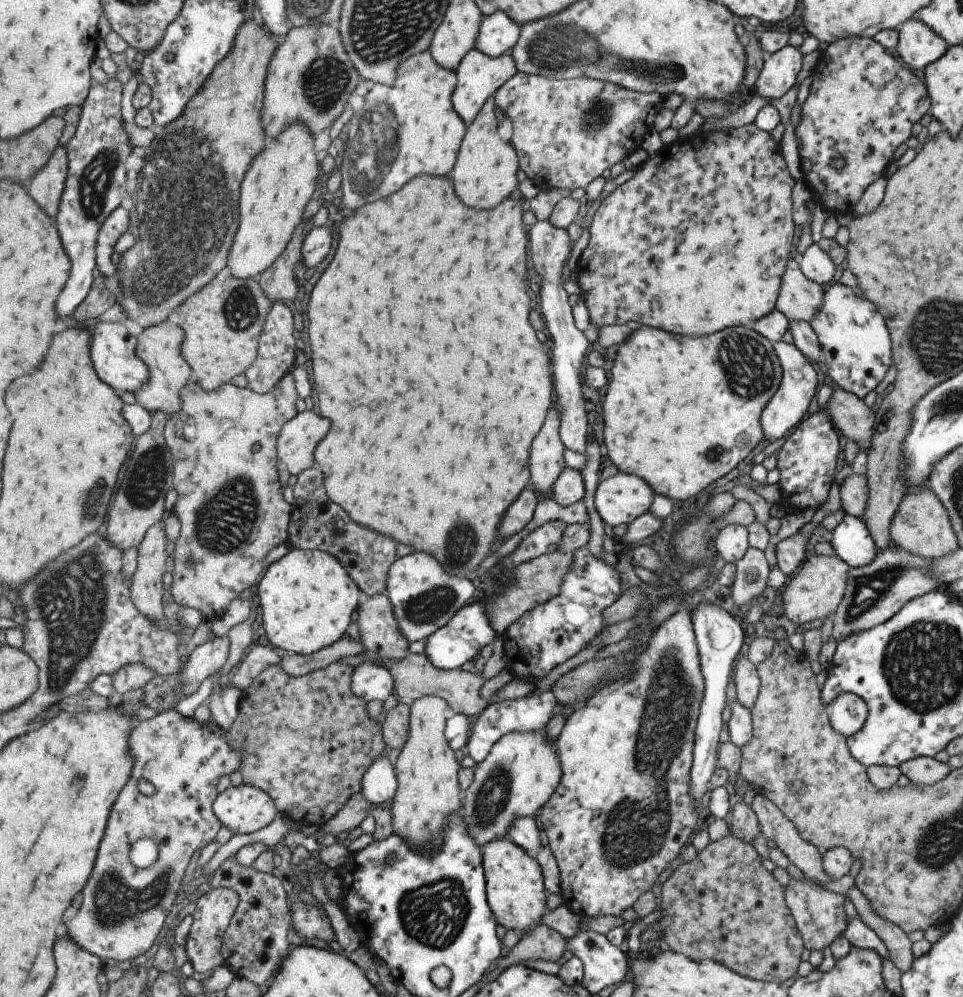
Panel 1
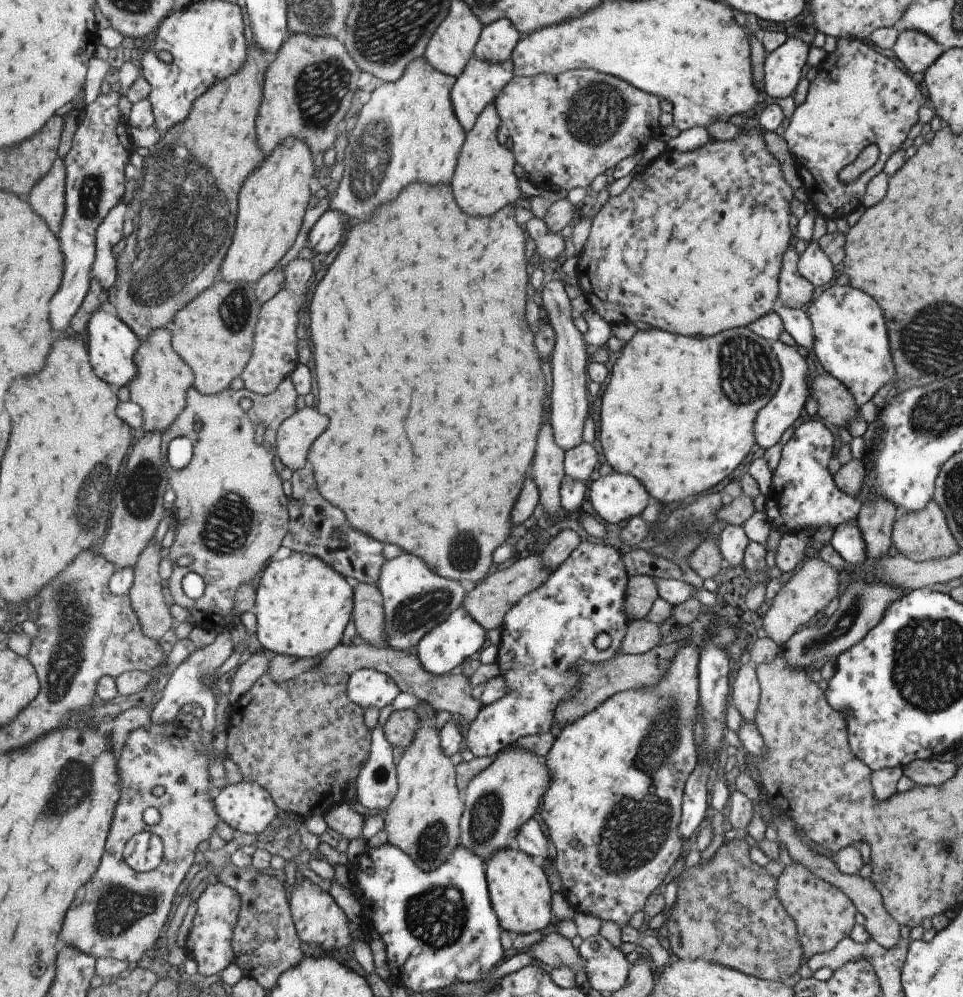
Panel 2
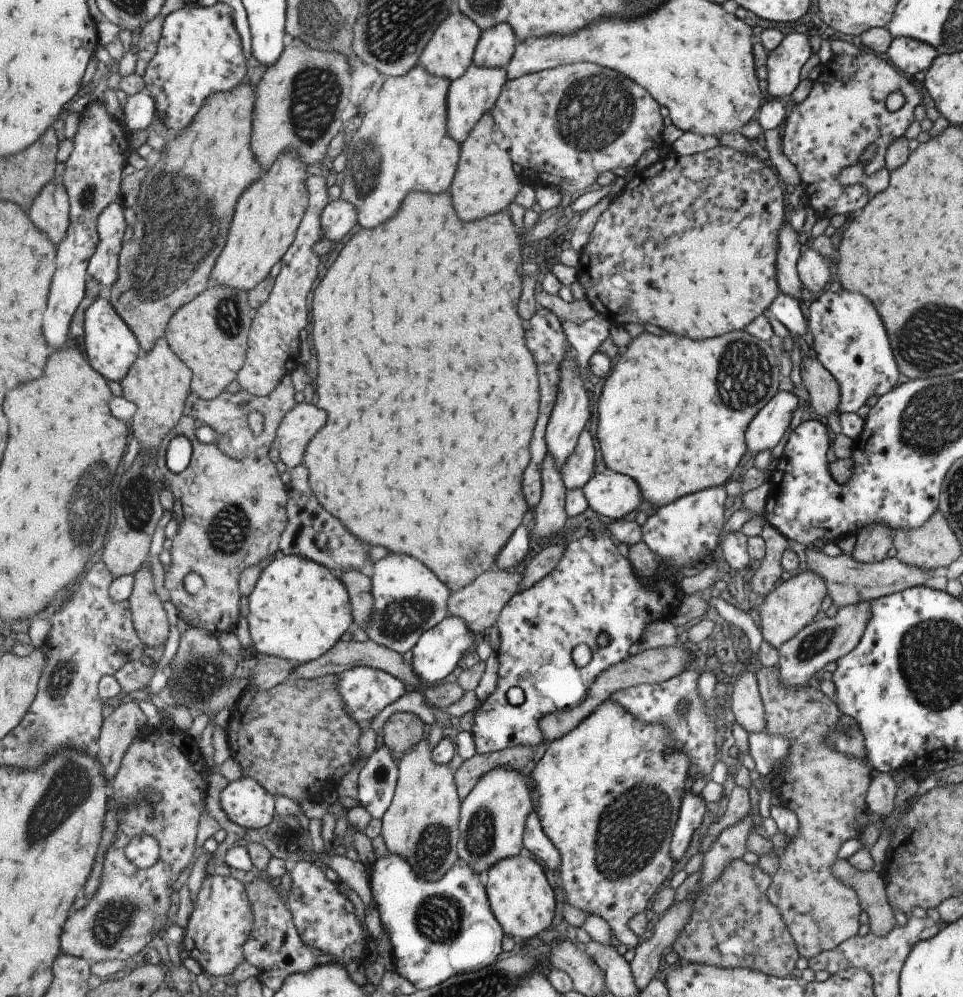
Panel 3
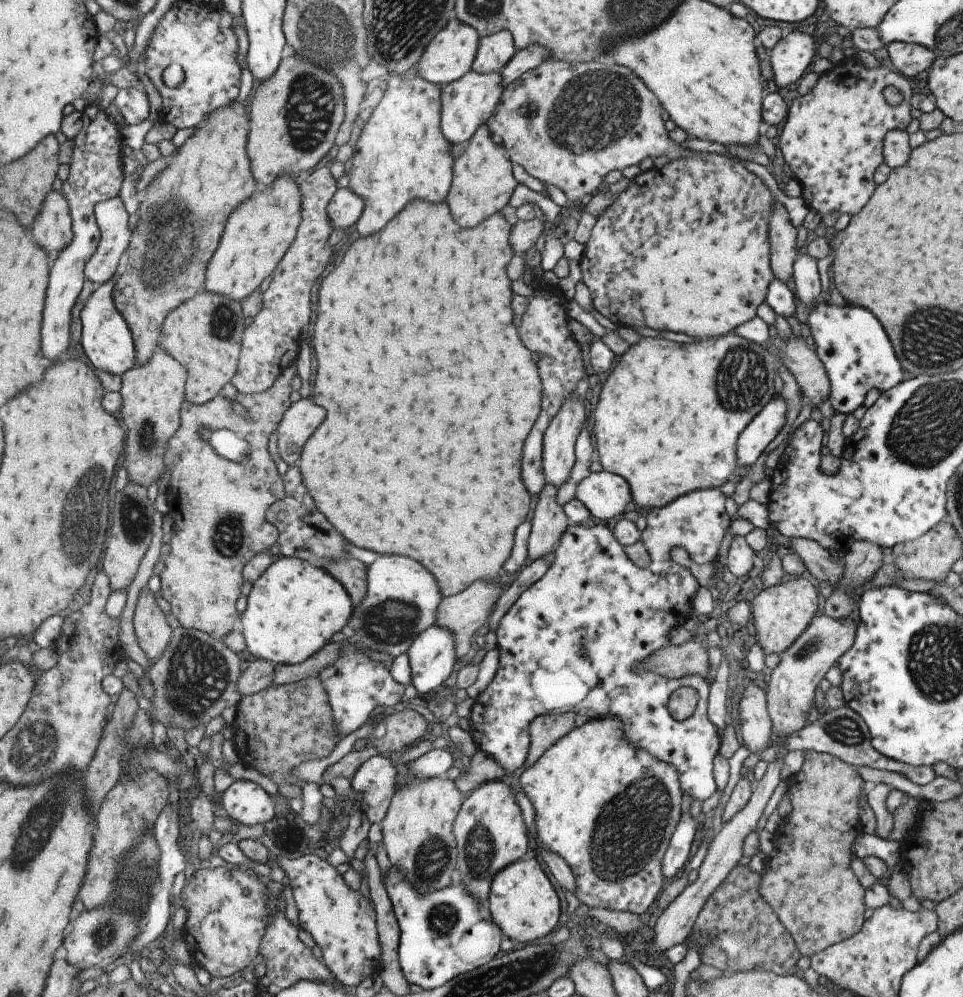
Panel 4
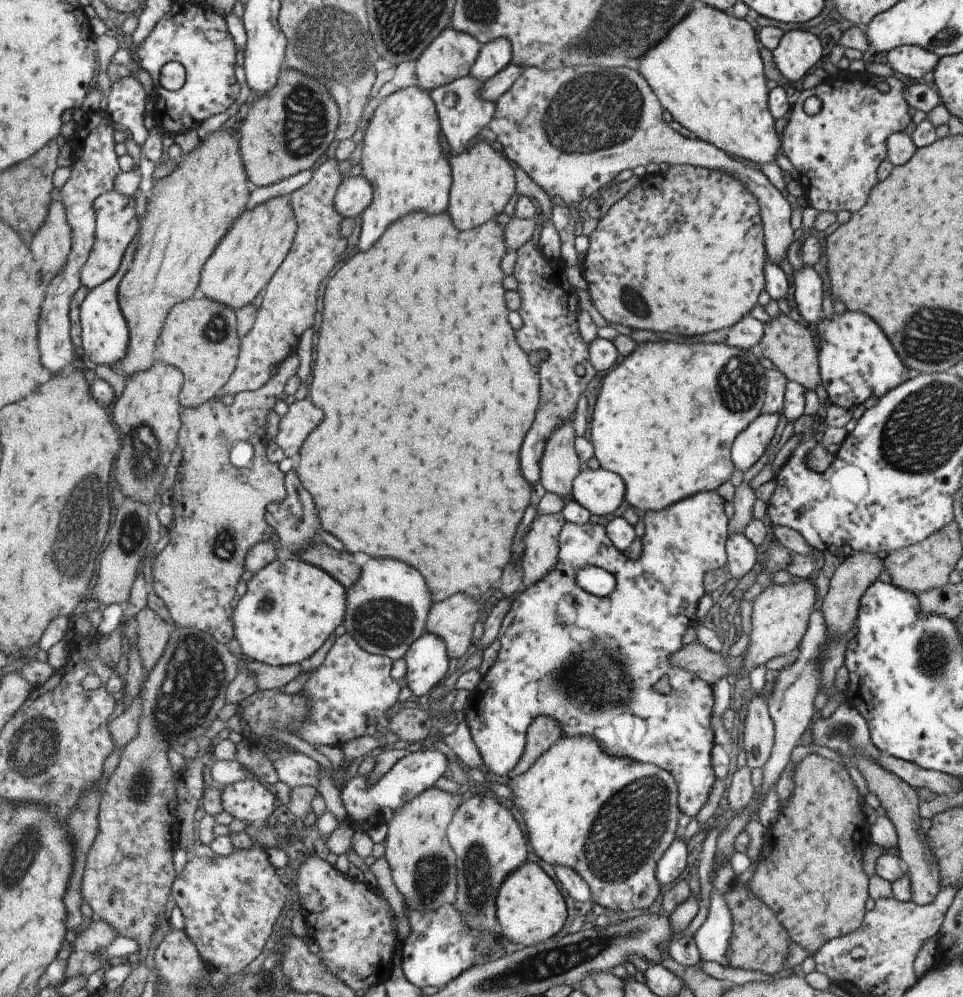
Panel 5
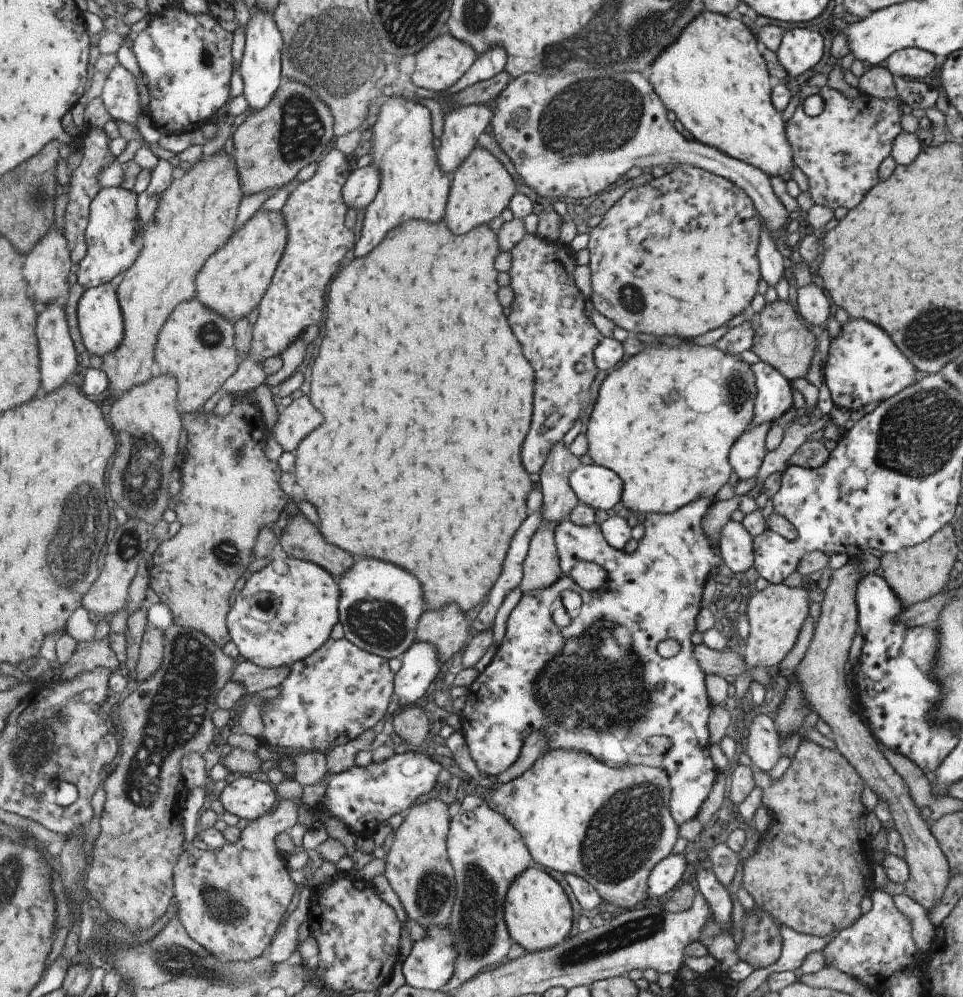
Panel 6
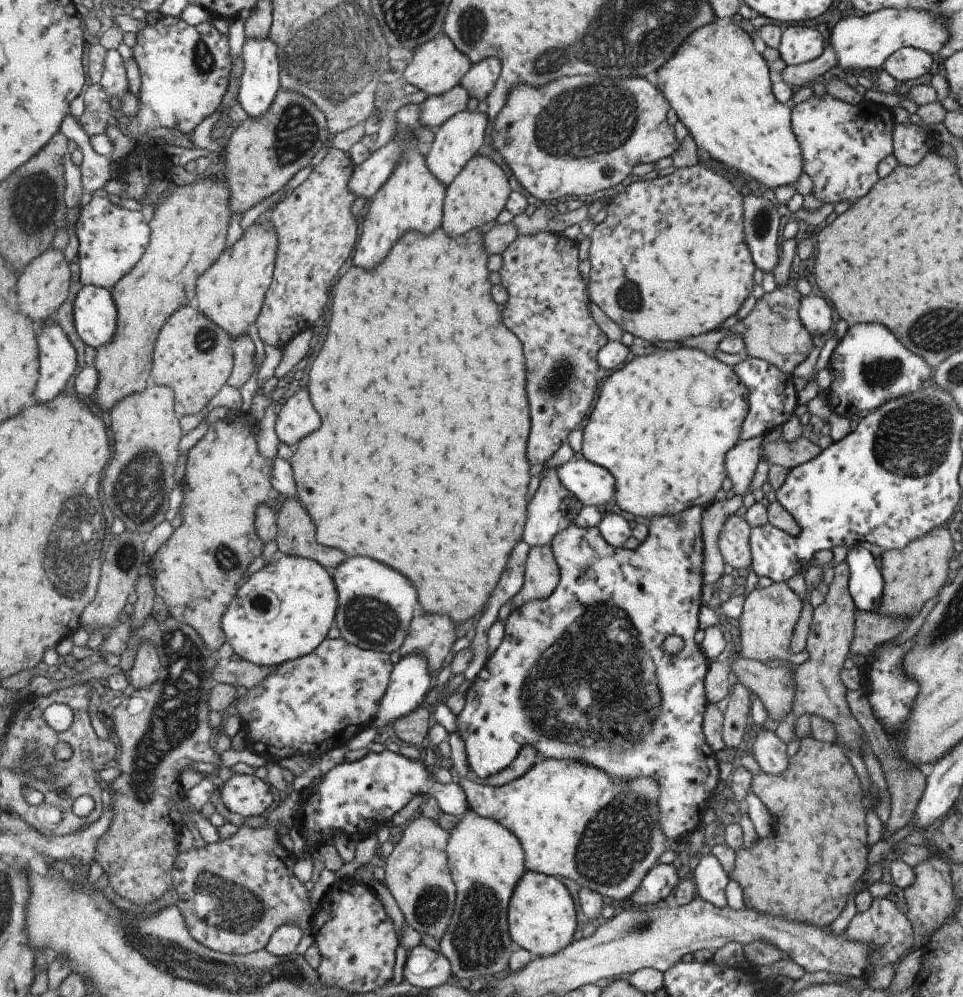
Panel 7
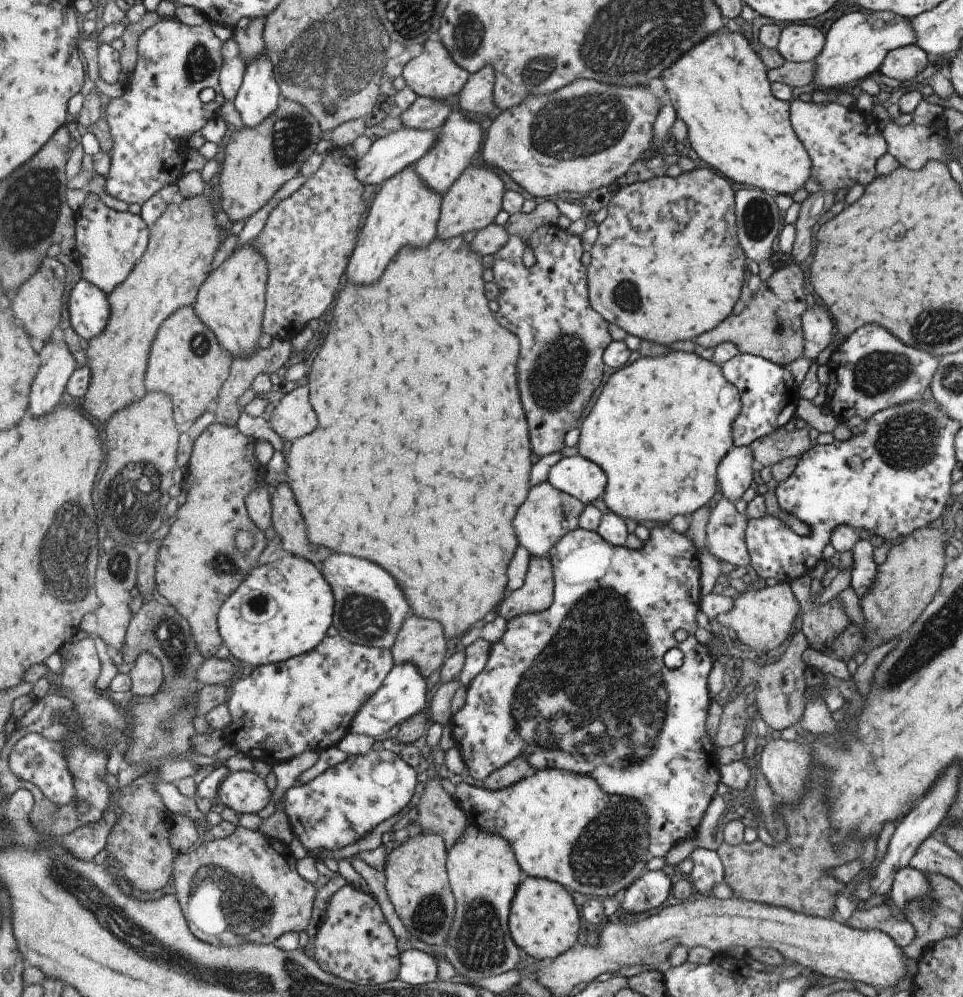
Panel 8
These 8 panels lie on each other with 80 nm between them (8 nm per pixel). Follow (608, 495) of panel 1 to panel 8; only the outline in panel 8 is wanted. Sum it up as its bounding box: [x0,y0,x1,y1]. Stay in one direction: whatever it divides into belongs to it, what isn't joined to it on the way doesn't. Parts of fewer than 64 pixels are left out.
[545,455,606,506]

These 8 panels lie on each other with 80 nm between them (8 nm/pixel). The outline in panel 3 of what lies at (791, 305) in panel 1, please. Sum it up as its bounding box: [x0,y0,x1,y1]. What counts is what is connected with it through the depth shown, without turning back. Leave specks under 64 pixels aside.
[775,221,802,300]

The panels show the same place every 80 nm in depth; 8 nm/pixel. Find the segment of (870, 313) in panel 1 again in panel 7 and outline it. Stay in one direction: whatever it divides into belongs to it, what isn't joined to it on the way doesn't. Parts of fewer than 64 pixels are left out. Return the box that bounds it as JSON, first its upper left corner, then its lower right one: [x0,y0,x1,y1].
[826,324,933,417]

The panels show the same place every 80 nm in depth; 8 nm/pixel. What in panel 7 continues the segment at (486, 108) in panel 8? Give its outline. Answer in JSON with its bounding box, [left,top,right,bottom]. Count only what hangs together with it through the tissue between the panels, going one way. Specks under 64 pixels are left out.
[459,57,501,107]

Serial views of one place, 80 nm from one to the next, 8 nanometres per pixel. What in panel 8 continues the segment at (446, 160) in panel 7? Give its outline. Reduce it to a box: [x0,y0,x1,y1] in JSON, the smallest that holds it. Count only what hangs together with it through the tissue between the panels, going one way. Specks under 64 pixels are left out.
[411,110,481,196]

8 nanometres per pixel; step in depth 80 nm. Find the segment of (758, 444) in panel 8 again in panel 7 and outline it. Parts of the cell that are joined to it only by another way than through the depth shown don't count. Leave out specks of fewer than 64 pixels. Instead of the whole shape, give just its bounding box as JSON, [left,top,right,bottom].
[760,435,822,469]

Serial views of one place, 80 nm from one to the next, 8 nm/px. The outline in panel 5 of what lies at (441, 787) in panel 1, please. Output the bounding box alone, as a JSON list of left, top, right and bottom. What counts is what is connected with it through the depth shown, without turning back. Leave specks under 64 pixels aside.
[378,786,461,912]

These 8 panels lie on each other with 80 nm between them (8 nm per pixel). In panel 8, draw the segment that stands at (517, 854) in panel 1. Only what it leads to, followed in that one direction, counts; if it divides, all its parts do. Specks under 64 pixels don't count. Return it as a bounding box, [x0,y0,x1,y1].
[509,877,579,962]

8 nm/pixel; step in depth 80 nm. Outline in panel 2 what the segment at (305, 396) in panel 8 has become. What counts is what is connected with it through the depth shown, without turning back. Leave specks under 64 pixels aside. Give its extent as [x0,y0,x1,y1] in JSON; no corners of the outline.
[278,408,329,471]

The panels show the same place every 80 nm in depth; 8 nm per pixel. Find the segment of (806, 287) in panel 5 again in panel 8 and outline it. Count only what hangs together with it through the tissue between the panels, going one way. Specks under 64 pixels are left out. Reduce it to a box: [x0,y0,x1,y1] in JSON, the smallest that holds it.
[800,306,833,361]

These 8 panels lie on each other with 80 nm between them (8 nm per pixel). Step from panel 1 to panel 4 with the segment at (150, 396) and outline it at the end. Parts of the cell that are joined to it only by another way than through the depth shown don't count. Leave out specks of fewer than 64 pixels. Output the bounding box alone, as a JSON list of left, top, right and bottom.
[120,347,189,485]

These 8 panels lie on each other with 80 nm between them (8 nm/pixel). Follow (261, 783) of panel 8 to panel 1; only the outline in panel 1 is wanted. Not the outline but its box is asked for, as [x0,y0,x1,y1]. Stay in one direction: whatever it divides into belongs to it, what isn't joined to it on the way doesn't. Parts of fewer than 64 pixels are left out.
[214,784,280,834]

